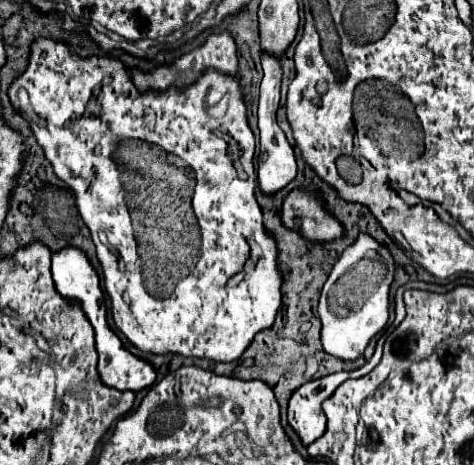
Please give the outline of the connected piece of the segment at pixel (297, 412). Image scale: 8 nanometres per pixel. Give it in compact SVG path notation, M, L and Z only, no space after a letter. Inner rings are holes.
M376 349L376 353L372 355L372 359L370 359L364 367L354 369L354 371L332 373L332 375L326 375L326 377L314 379L314 381L308 381L308 383L304 383L302 387L298 387L298 389L292 393L290 403L288 403L288 425L290 425L290 427L294 429L294 433L300 437L302 445L314 443L314 441L324 433L324 429L326 429L326 417L324 417L324 413L322 413L322 401L328 399L328 397L336 391L336 387L338 387L340 383L344 383L346 379L358 379L358 377L364 377L366 373L370 373L370 371L378 365L380 357L382 357L382 349Z

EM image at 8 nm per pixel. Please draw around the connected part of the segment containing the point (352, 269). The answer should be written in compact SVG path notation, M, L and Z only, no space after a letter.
M366 233L344 249L320 293L318 313L322 321L320 341L324 353L342 361L354 361L364 353L368 341L382 331L388 321L388 291L394 271L396 267L388 249Z

